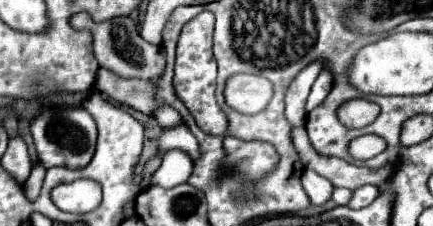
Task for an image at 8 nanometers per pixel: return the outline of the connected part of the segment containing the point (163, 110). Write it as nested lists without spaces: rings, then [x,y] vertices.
[[[162,103],[156,107],[154,111],[154,119],[162,125],[162,127],[170,127],[170,125],[178,125],[182,123],[182,117],[178,115],[178,111],[174,107],[170,107],[168,103]]]

